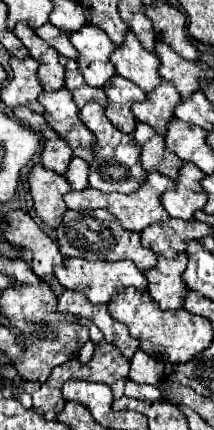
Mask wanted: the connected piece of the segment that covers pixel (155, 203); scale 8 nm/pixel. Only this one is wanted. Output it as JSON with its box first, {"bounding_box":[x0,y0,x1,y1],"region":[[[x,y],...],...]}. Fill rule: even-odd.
{"bounding_box":[64,171,174,231],"region":[[[148,171],[144,183],[132,195],[124,195],[124,193],[102,193],[102,191],[96,191],[92,187],[86,187],[84,191],[70,191],[68,195],[64,195],[64,203],[72,211],[106,209],[114,217],[118,217],[118,221],[122,223],[124,229],[128,229],[128,231],[142,231],[142,229],[146,229],[152,223],[158,223],[158,221],[166,221],[168,219],[168,213],[166,213],[166,209],[160,203],[160,195],[166,189],[172,189],[172,187],[174,187],[174,181],[172,179],[168,179],[166,175],[160,175],[158,171],[154,171],[154,173]]]}

